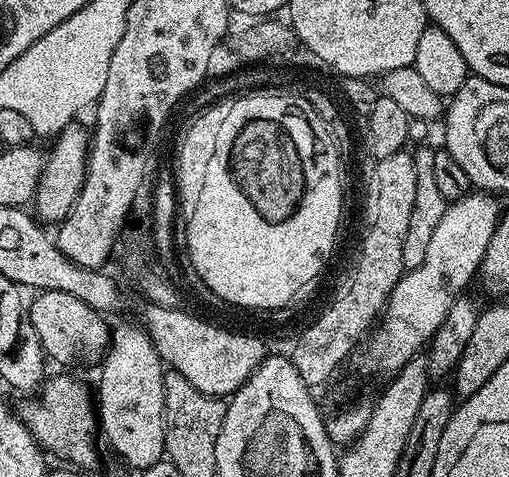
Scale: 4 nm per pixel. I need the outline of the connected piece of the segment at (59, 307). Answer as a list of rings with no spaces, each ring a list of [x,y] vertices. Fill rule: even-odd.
[[[47,289],[36,294],[33,302],[31,300],[27,305],[27,316],[30,319],[31,326],[34,327],[36,335],[39,337],[39,343],[42,345],[42,351],[46,358],[57,361],[73,361],[76,357],[97,357],[108,350],[111,340],[110,326],[105,326],[106,318],[102,314],[96,313],[83,299],[79,299],[70,293],[64,293],[58,289]]]

